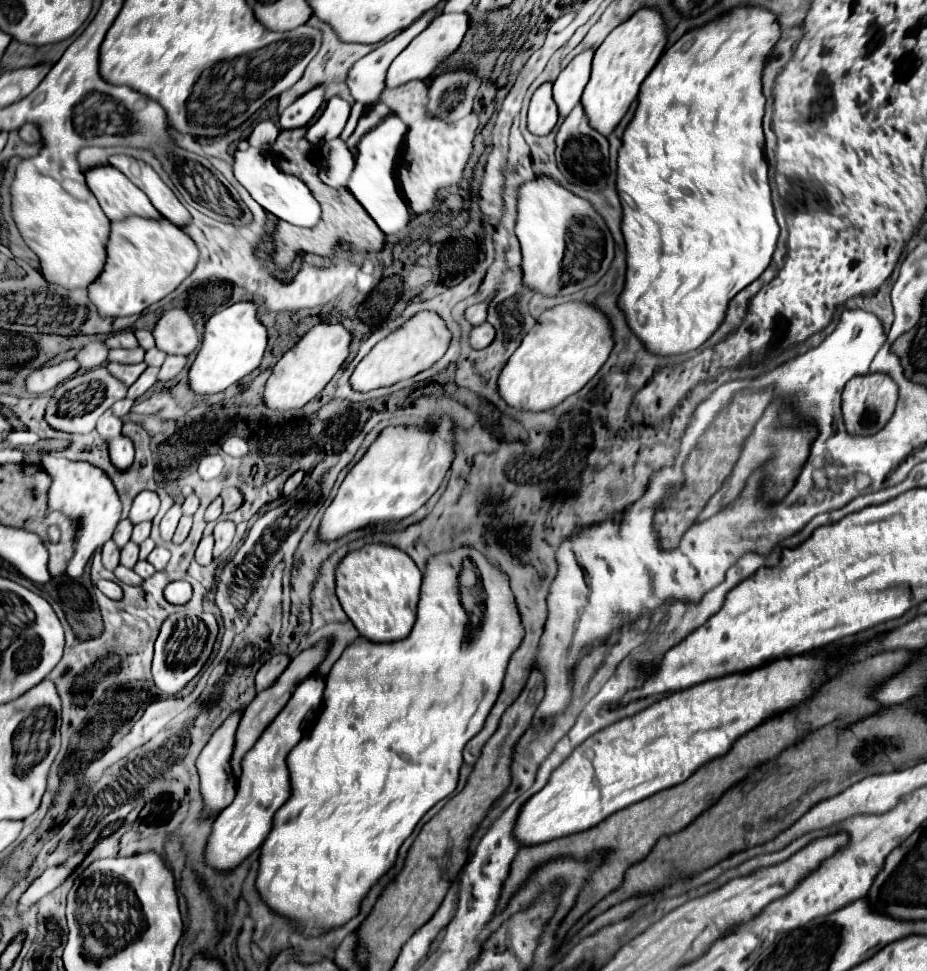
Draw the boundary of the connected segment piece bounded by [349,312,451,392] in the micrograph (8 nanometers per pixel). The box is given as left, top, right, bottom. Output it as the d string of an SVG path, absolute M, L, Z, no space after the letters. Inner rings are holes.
M419 312L411 320L407 320L401 328L391 332L387 338L377 342L373 350L355 366L349 384L355 392L369 392L375 388L393 386L401 380L413 378L415 374L431 368L447 350L451 334L447 332L443 320L435 312ZM385 378L387 384L385 384Z

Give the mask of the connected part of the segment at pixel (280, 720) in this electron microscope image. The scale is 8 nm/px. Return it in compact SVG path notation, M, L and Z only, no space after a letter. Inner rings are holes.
M311 674L309 678L305 678L293 692L291 700L285 704L285 708L277 714L277 718L265 728L265 732L261 734L261 738L257 740L257 744L247 752L247 756L243 758L243 774L239 778L239 788L237 788L237 796L233 800L233 804L229 804L223 812L219 812L217 820L213 822L213 830L207 838L207 846L205 846L205 864L217 872L229 874L233 872L251 852L255 852L261 842L265 840L265 836L271 830L271 818L273 814L281 808L281 804L289 798L289 770L285 764L285 758L289 754L289 750L303 738L303 728L305 728L305 720L315 712L315 708L321 708L321 698L323 698L323 688L325 682L321 678L321 674Z

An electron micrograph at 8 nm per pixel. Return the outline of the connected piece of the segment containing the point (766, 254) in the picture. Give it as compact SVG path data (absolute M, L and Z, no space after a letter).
M735 8L729 12L729 16L723 16L717 22L711 22L703 28L691 30L683 38L679 38L657 62L657 66L651 70L651 74L645 78L639 90L639 106L637 112L627 126L623 134L623 148L619 150L617 160L617 192L623 206L623 238L627 248L627 274L625 274L625 286L621 290L621 296L617 300L617 306L621 308L629 330L641 340L641 344L647 348L653 356L679 356L687 354L691 350L697 350L703 342L707 342L715 330L721 326L727 306L741 292L745 286L749 286L753 280L757 280L765 268L771 262L771 256L777 246L779 238L779 224L775 220L775 210L771 202L771 188L767 180L767 158L763 152L763 108L765 108L765 96L761 92L761 70L765 58L771 54L775 42L779 38L779 24L775 16L761 8Z

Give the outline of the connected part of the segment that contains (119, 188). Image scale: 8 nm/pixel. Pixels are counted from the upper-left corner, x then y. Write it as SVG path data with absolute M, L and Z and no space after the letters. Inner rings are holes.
M97 166L87 170L85 176L88 187L111 222L121 222L129 216L157 220L161 218L149 198L137 186L129 184L125 174L121 174L117 168Z

